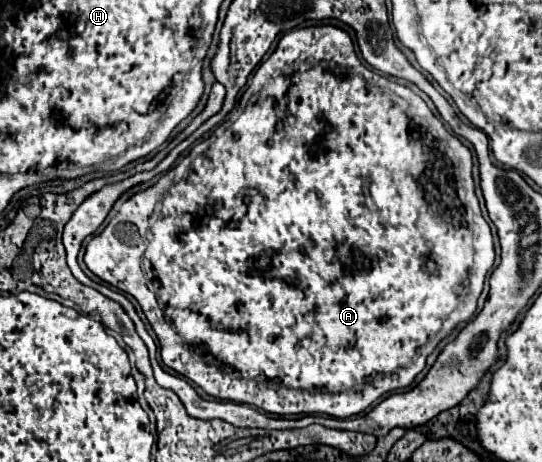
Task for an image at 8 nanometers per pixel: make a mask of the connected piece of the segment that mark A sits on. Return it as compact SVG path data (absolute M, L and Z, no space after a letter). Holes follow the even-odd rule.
M309 26L309 28L297 28L297 30L291 30L287 32L279 44L277 44L277 50L257 68L255 76L253 76L253 82L251 86L247 88L247 92L243 94L243 100L241 104L247 104L237 118L231 118L231 126L229 122L219 126L207 140L199 142L193 146L193 150L189 152L189 156L185 156L181 160L181 164L177 164L173 170L169 170L167 174L161 176L161 180L143 190L143 192L137 192L135 196L131 196L119 210L117 216L111 218L111 222L107 224L107 228L95 236L89 244L87 244L87 252L85 252L85 264L87 268L99 276L103 282L119 288L121 292L127 292L131 294L145 318L149 320L153 332L157 334L157 340L161 344L161 358L163 358L163 364L173 368L175 372L179 372L181 376L185 376L187 380L195 382L197 386L201 386L207 394L215 396L215 398L221 398L221 400L231 400L231 402L243 402L243 404L249 404L253 408L259 408L263 412L269 412L269 414L279 414L279 416L295 416L295 414L325 414L325 416L335 416L335 418L349 418L353 414L359 414L363 410L367 410L375 400L379 400L381 396L393 392L393 390L399 390L399 388L405 388L409 386L415 376L425 368L425 358L435 350L435 346L461 322L467 322L473 318L473 312L475 312L475 306L477 306L477 298L483 290L483 280L485 280L485 274L487 270L493 266L493 260L495 260L495 252L493 252L493 238L491 238L490 227L487 226L487 222L483 220L481 216L481 210L479 210L479 202L475 198L475 190L473 190L473 176L471 176L471 168L473 168L473 158L471 158L471 152L433 116L433 112L427 108L427 104L415 94L411 92L407 86L401 86L397 82L391 82L383 76L379 76L375 70L369 70L361 64L361 60L357 58L355 54L355 48L353 48L353 42L349 38L349 34L341 28L335 28L335 26ZM169 190L169 196L171 196L171 204L163 204L165 200L165 194Z

